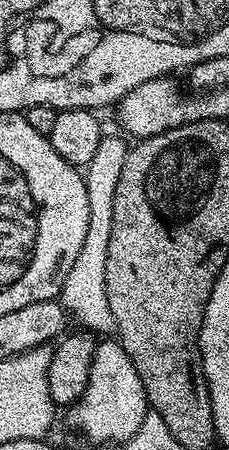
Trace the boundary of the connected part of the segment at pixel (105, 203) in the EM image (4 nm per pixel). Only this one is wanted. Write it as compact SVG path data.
M101 137L94 157L83 171L86 200L90 200L90 224L86 224L82 252L78 252L78 260L74 260L74 268L70 268L70 276L66 276L64 288L58 295L60 305L75 321L76 318L80 322L108 324L112 321L110 300L106 300L106 248L110 248L110 227L114 225L114 192L130 149L129 143L124 143L125 139L120 138Z

